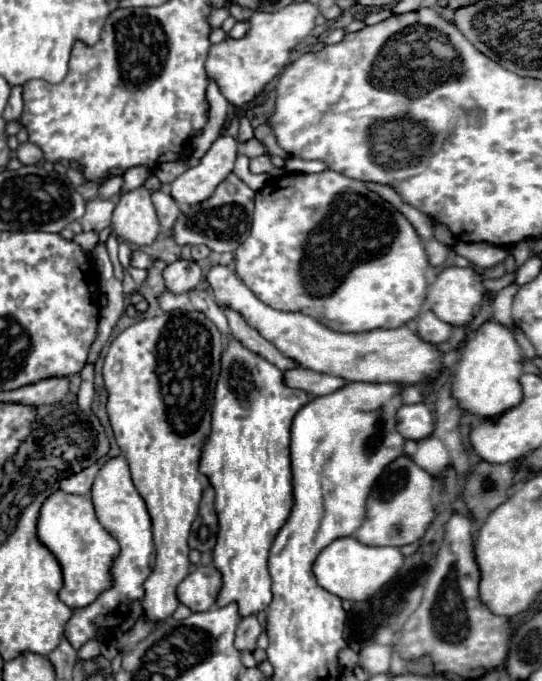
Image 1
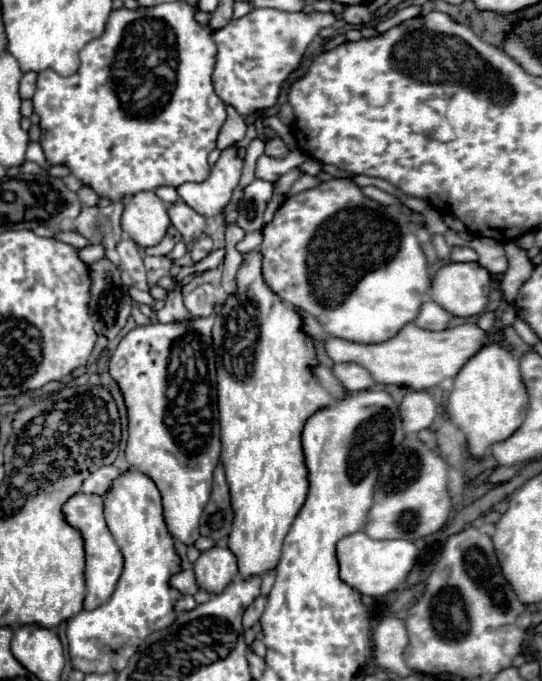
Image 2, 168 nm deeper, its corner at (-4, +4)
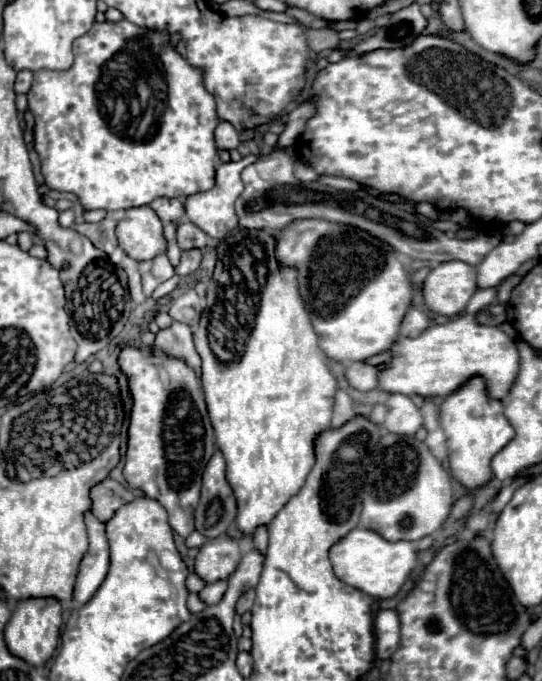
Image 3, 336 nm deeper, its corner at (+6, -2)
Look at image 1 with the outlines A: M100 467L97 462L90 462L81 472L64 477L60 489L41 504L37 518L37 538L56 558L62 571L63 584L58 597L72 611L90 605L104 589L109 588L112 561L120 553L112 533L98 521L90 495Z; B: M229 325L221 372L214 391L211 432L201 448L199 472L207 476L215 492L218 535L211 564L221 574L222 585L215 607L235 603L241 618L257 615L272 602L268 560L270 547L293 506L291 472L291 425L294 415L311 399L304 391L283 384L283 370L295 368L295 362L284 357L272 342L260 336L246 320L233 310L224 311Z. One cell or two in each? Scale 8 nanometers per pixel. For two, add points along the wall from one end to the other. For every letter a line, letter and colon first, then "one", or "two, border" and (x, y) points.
A: two, border (60, 489), (70, 493), (89, 493)
B: two, border (229, 335), (256, 353), (282, 371)

